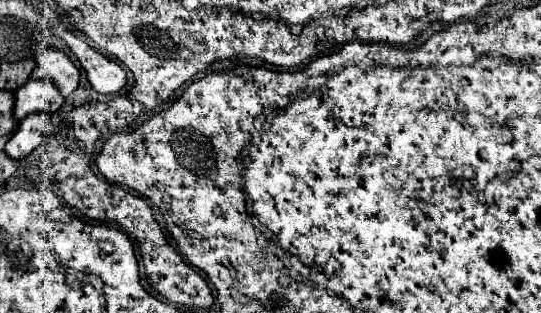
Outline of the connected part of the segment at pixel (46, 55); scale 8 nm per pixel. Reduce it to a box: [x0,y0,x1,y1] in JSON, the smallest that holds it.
[31,49,79,97]

